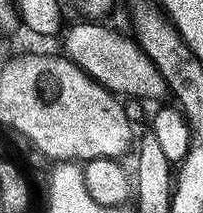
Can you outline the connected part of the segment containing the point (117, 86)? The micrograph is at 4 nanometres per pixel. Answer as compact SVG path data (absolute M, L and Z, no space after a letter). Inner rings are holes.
M80 21L82 23L74 23L65 28L64 36L66 40L62 43L60 48L61 54L65 58L73 61L85 75L95 79L101 87L106 88L107 91L119 96L127 97L131 95L134 99L162 99L167 98L168 90L164 77L160 75L160 70L156 69L156 65L147 57L141 48L135 43L133 38L120 35L113 31L110 27L105 27L102 21Z

